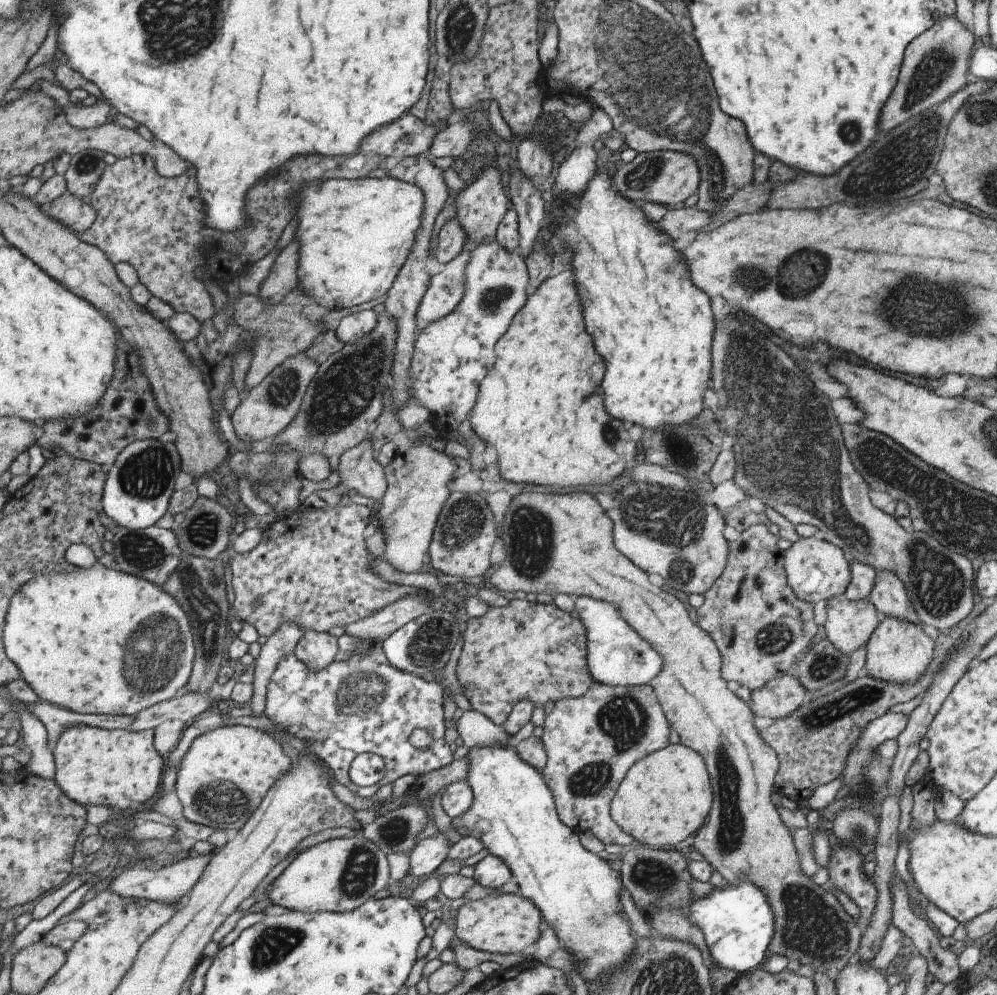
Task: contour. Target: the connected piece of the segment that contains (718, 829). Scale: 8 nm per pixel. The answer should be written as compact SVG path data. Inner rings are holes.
M573 490L573 492L570 494L545 494L545 492L533 492L533 493L523 492L523 494L520 494L519 496L515 496L515 498L513 498L511 500L511 503L509 504L509 507L507 508L507 511L505 512L505 515L503 517L503 521L502 521L502 524L498 530L498 533L499 533L499 538L501 538L501 542L503 544L503 552L505 553L505 561L503 562L503 566L499 566L499 567L493 566L492 569L490 570L490 572L484 576L484 578L486 579L486 582L488 584L491 584L491 586L493 586L499 592L503 592L503 593L504 592L513 592L519 596L521 596L525 593L528 593L528 592L532 592L533 594L539 594L539 592L543 592L543 594L550 594L553 597L553 596L555 596L555 594L559 594L559 592L560 592L561 594L568 594L569 596L571 596L572 599L575 599L577 597L589 597L589 598L592 598L594 601L601 601L601 602L604 602L606 604L610 604L613 607L616 607L616 611L618 612L620 617L643 640L645 640L645 642L647 642L647 644L649 644L649 646L652 646L652 649L658 655L660 655L661 660L662 660L661 670L659 670L659 672L652 678L652 680L648 682L648 685L651 686L651 688L654 690L655 696L657 697L657 702L659 702L659 704L661 705L663 714L665 715L667 722L670 724L671 728L673 728L673 730L675 730L675 732L677 732L677 736L679 736L680 744L683 745L685 748L690 748L691 750L693 750L693 752L696 752L697 754L699 754L699 756L703 759L703 762L705 765L705 770L707 771L707 774L709 775L710 787L712 788L711 808L709 809L708 815L706 816L706 820L702 824L701 828L699 828L699 830L697 830L697 832L695 832L693 834L693 836L694 836L694 839L693 839L694 850L699 852L699 854L701 854L701 856L703 856L704 860L707 861L712 866L712 869L717 870L717 872L719 872L719 874L722 876L723 880L725 880L725 882L727 882L729 885L737 885L738 884L738 877L740 875L746 875L748 877L748 879L761 891L761 894L764 894L764 897L768 901L769 908L771 909L771 912L772 912L772 919L773 919L774 923L773 923L773 932L772 932L771 940L769 941L769 944L767 945L767 948L765 949L763 958L759 961L758 966L754 967L752 970L755 970L755 968L759 968L759 967L764 968L764 964L766 963L766 960L770 956L779 955L782 960L785 960L787 962L790 960L797 960L797 962L799 962L799 964L803 964L803 966L809 966L809 970L811 970L811 972L814 972L814 973L823 973L824 972L827 976L830 976L832 979L837 978L837 973L839 973L840 970L844 968L844 966L849 962L849 960L851 960L851 958L856 956L856 952L858 950L858 946L860 943L860 938L862 936L863 928L859 928L854 917L852 917L851 915L847 915L847 912L845 912L843 907L841 907L841 904L839 903L839 901L837 901L837 898L831 893L831 890L827 889L823 885L816 885L815 883L813 883L811 881L811 879L809 877L806 877L805 874L803 874L803 872L801 871L801 868L799 867L799 862L798 862L799 858L796 855L795 848L793 847L793 841L790 840L791 839L790 834L789 834L788 830L781 823L781 819L779 819L779 813L777 813L777 809L773 806L773 804L771 803L771 800L769 799L772 792L774 791L774 788L772 788L773 778L775 778L775 773L778 772L778 767L779 767L777 758L775 756L775 752L773 751L773 749L771 749L771 747L769 747L769 745L764 743L761 740L761 738L758 736L757 729L755 729L753 727L753 724L752 724L753 714L751 713L751 711L749 711L748 704L741 701L741 699L739 699L735 695L735 693L731 693L731 691L729 691L727 689L727 686L725 685L726 682L721 678L721 675L720 675L720 654L718 653L718 650L717 650L717 647L715 646L715 643L711 640L711 638L709 638L709 635L706 632L703 632L703 630L701 630L695 623L693 623L689 619L689 616L687 615L687 610L685 610L685 608L683 607L683 604L677 598L673 597L669 592L662 591L661 589L659 589L659 587L651 584L651 582L649 582L649 578L647 577L648 574L644 570L641 570L638 566L635 566L633 564L633 562L631 562L626 556L623 556L623 554L621 554L616 549L616 546L614 545L614 542L613 542L613 523L612 523L612 520L608 517L608 514L605 512L605 510L601 509L601 506L599 505L599 503L597 503L596 499L594 497L587 495L586 493L575 492L575 490Z

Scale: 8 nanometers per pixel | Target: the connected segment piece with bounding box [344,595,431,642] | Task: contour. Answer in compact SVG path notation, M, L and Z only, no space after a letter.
M411 595L384 609L359 619L344 627L344 634L359 641L382 641L403 623L416 619L430 610L429 605L423 597Z

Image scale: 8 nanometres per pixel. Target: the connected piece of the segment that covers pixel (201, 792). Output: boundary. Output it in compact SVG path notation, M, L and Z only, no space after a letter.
M243 725L219 727L195 737L178 764L173 787L173 794L182 806L182 816L209 828L238 831L249 820L269 787L282 773L290 770L292 761L287 755L273 737L261 729Z

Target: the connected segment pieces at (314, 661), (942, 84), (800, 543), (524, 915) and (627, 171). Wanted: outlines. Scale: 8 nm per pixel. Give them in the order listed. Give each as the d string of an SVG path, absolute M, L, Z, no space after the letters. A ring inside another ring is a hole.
M303 630L292 653L297 660L313 670L325 668L337 652L336 638L316 630Z
M946 13L934 24L923 31L917 38L913 38L905 47L903 64L897 76L897 86L881 106L881 114L877 120L879 132L884 133L891 126L897 127L904 120L931 108L945 97L959 90L964 84L965 73L968 72L968 58L978 40Z
M819 535L806 538L799 537L781 555L787 584L799 600L813 606L819 600L827 602L833 597L843 596L849 584L851 573L849 562L847 562L840 548L821 539Z
M513 893L488 895L458 910L454 937L471 948L497 954L520 954L531 949L540 937L540 910L529 900Z
M663 149L642 150L637 152L631 162L616 168L611 180L615 190L630 201L637 203L646 200L677 207L691 194L695 194L700 172L695 159L689 153Z

